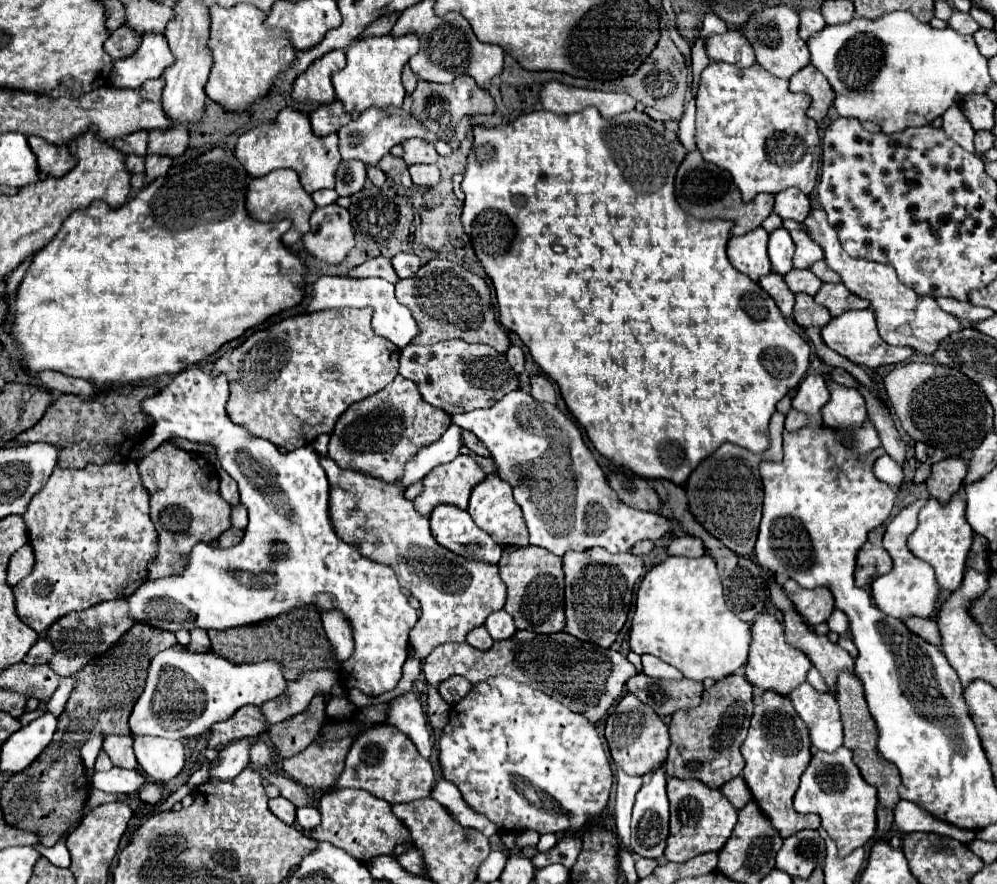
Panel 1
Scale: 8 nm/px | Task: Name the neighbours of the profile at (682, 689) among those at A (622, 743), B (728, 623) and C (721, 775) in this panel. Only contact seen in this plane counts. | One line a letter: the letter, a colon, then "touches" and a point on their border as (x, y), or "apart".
A: touches (645, 703)
B: touches (693, 679)
C: touches (692, 707)

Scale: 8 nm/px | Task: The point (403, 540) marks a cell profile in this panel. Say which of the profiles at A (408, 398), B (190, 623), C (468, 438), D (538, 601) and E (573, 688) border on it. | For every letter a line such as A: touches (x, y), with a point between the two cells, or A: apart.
A: touches (359, 471)
B: touches (353, 542)
C: apart
D: touches (504, 584)
E: touches (443, 643)

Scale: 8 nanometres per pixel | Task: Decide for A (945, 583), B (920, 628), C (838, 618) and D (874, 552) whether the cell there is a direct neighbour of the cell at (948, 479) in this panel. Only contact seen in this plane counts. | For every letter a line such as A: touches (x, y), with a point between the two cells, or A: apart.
A: touches (942, 503)
B: apart
C: apart
D: apart

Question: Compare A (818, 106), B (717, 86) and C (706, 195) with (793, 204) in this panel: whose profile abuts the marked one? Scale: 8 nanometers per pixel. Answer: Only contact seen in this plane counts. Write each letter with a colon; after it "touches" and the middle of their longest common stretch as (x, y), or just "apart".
A: apart
B: touches (794, 188)
C: touches (774, 202)

